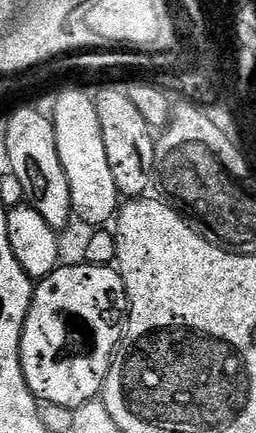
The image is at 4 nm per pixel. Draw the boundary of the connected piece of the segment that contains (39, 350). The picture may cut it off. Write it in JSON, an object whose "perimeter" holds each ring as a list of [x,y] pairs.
{"perimeter":[[[79,264],[57,266],[51,275],[39,280],[20,340],[20,366],[27,386],[39,402],[46,401],[67,411],[95,400],[103,392],[105,377],[123,340],[126,321],[127,298],[119,270],[107,265]]]}

